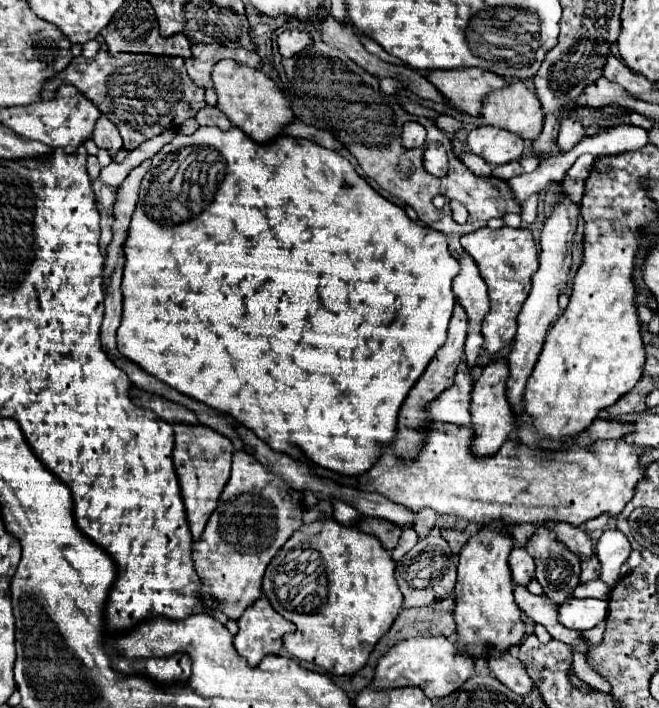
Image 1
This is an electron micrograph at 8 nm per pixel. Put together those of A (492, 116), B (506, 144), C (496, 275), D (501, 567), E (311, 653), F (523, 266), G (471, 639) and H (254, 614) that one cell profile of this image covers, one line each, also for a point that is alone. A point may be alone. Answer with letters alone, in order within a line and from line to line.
A
B
C F
D G
E
H

